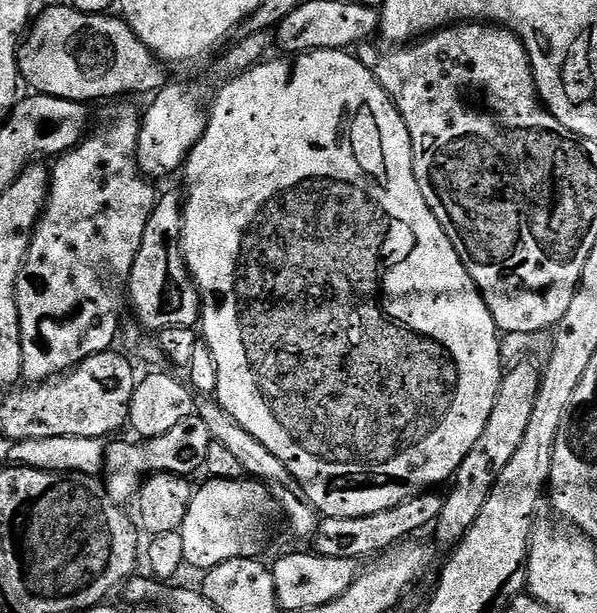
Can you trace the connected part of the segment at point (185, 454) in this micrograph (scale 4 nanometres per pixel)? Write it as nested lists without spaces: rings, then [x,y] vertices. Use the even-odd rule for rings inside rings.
[[[191,416],[180,420],[176,428],[164,432],[164,436],[156,436],[134,442],[111,441],[106,446],[106,465],[104,467],[104,485],[106,493],[113,502],[126,504],[133,499],[142,487],[144,479],[153,474],[181,474],[194,476],[206,464],[208,448],[212,441],[208,426],[201,416]]]

